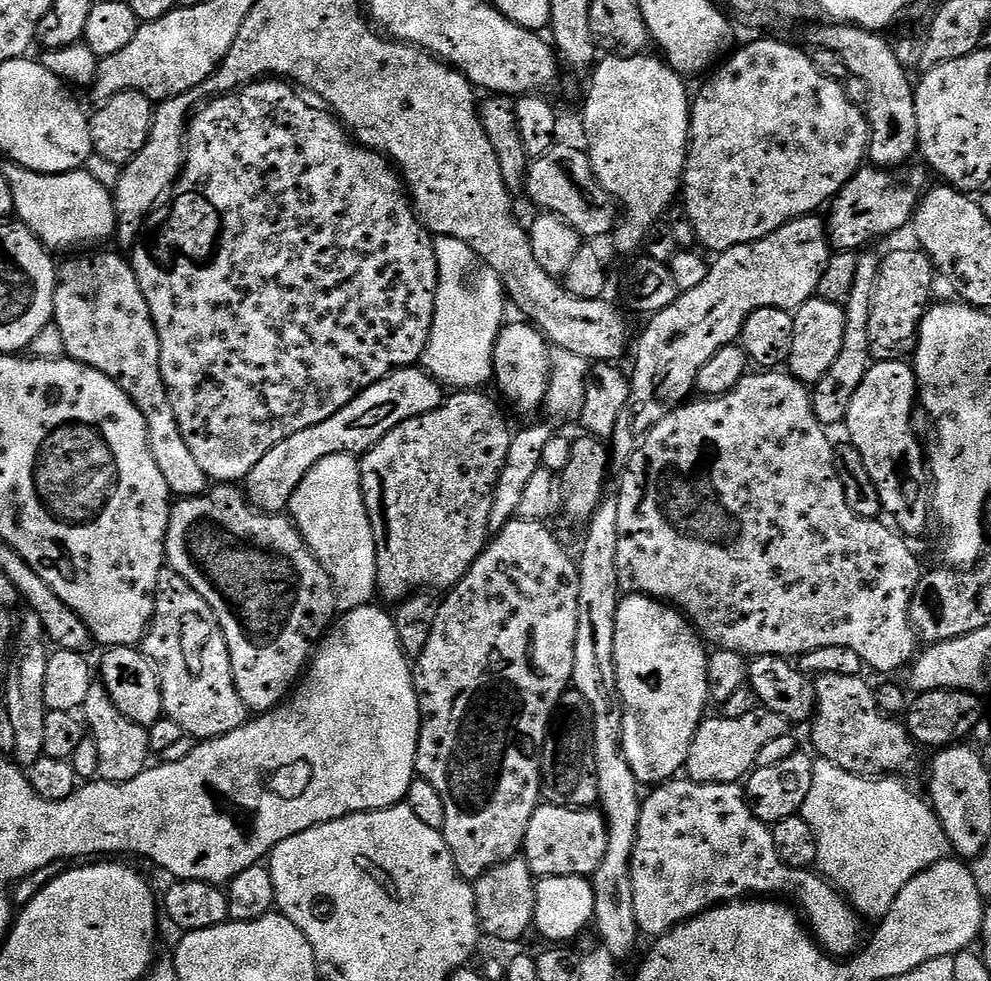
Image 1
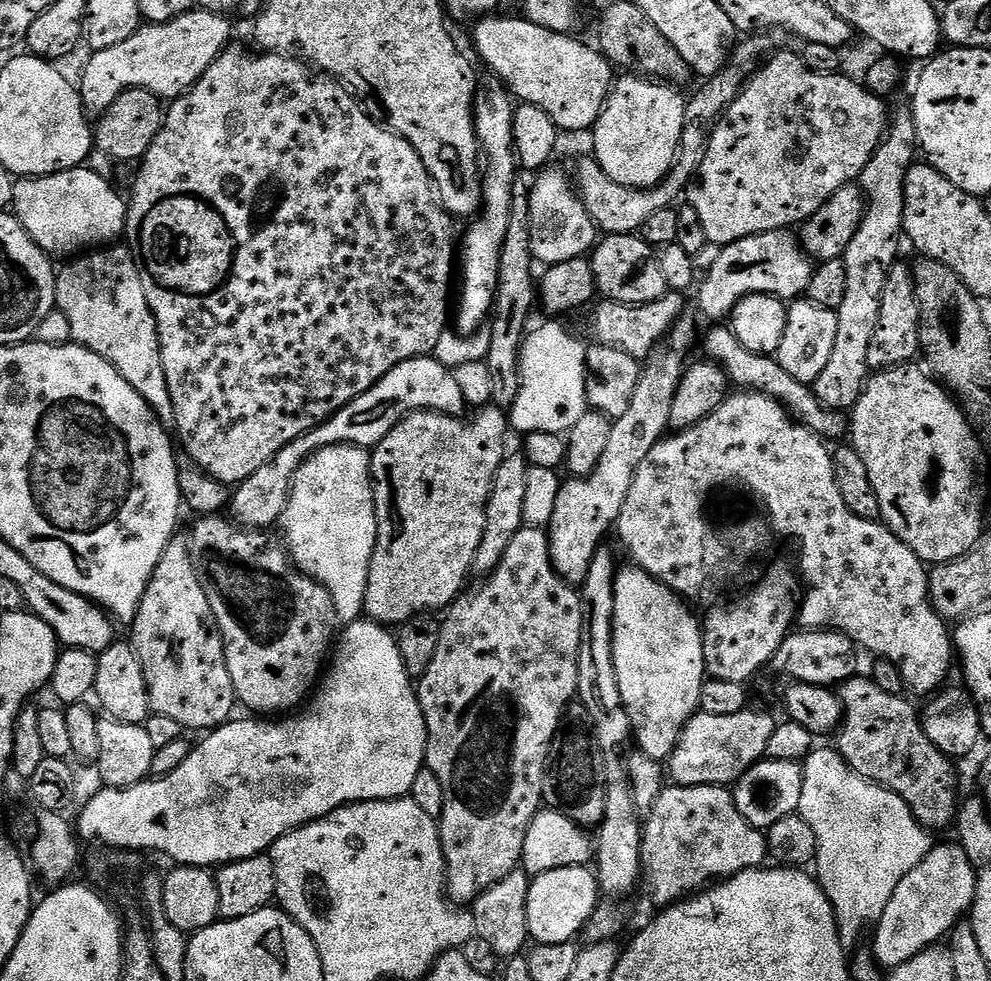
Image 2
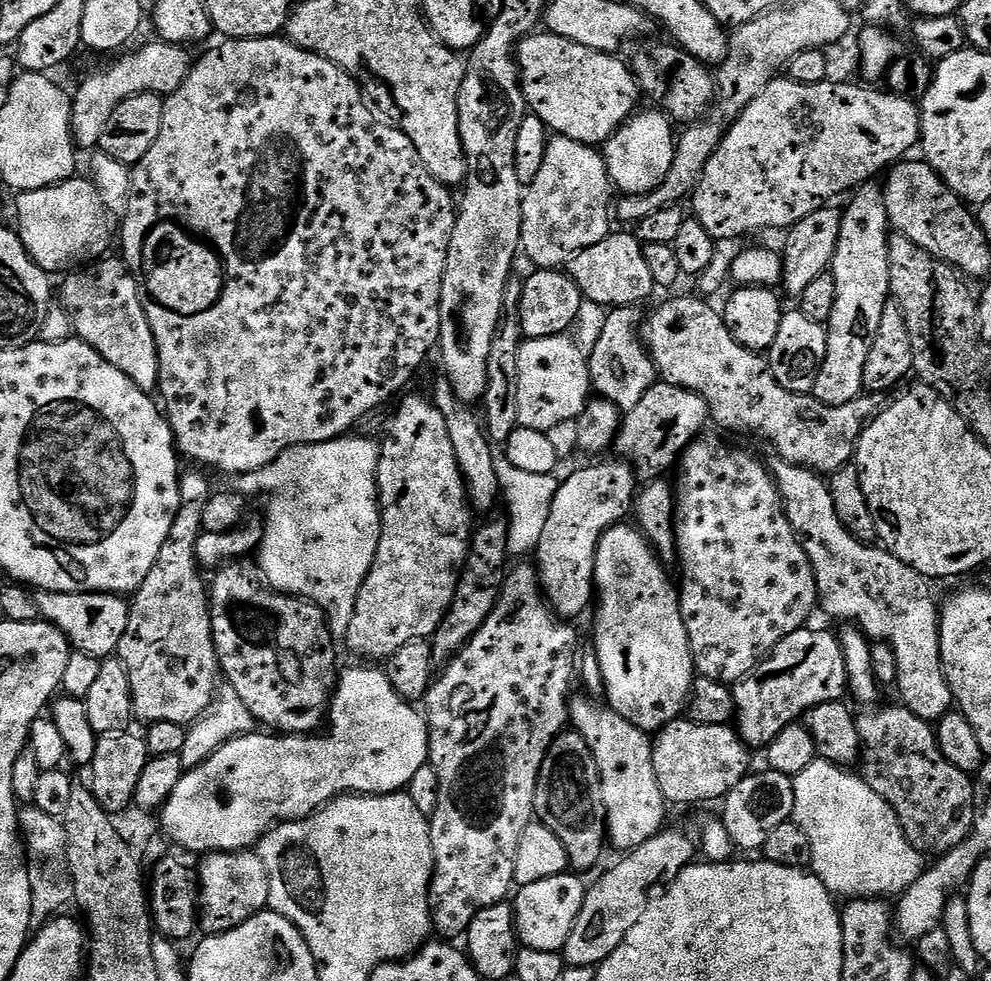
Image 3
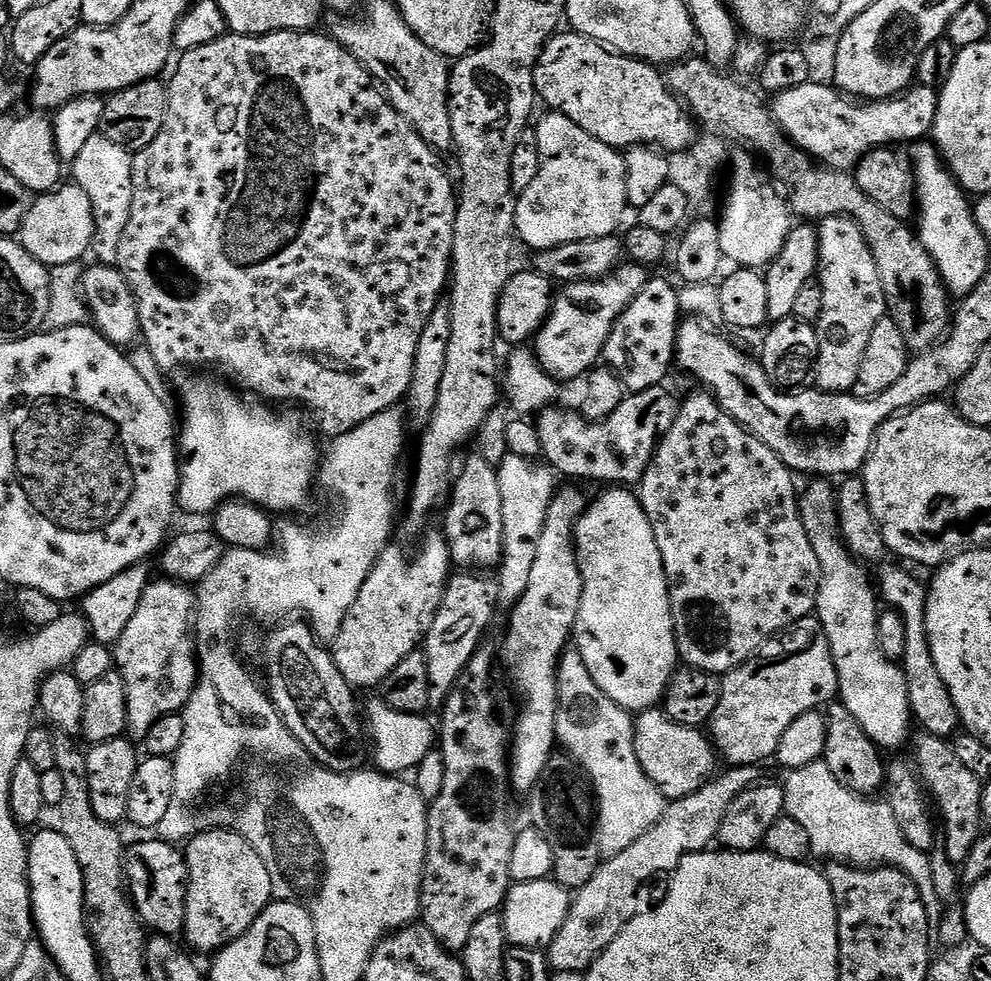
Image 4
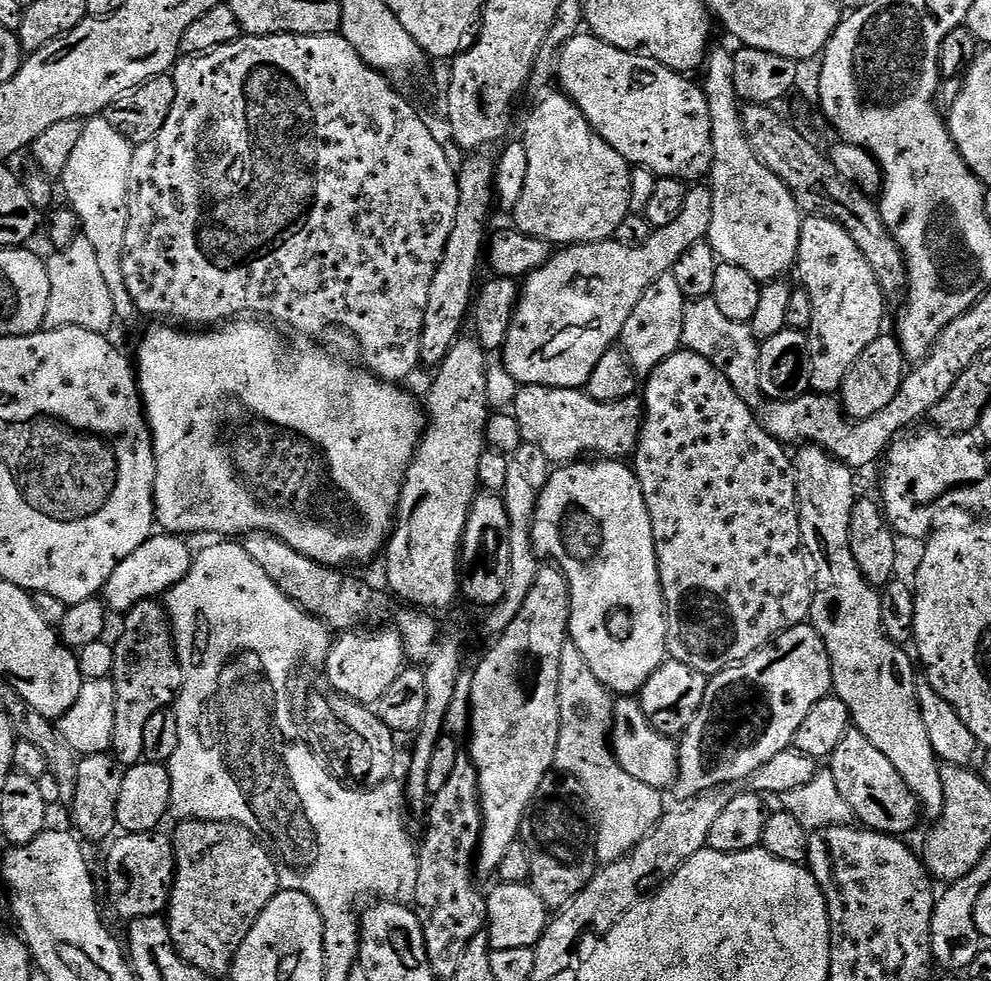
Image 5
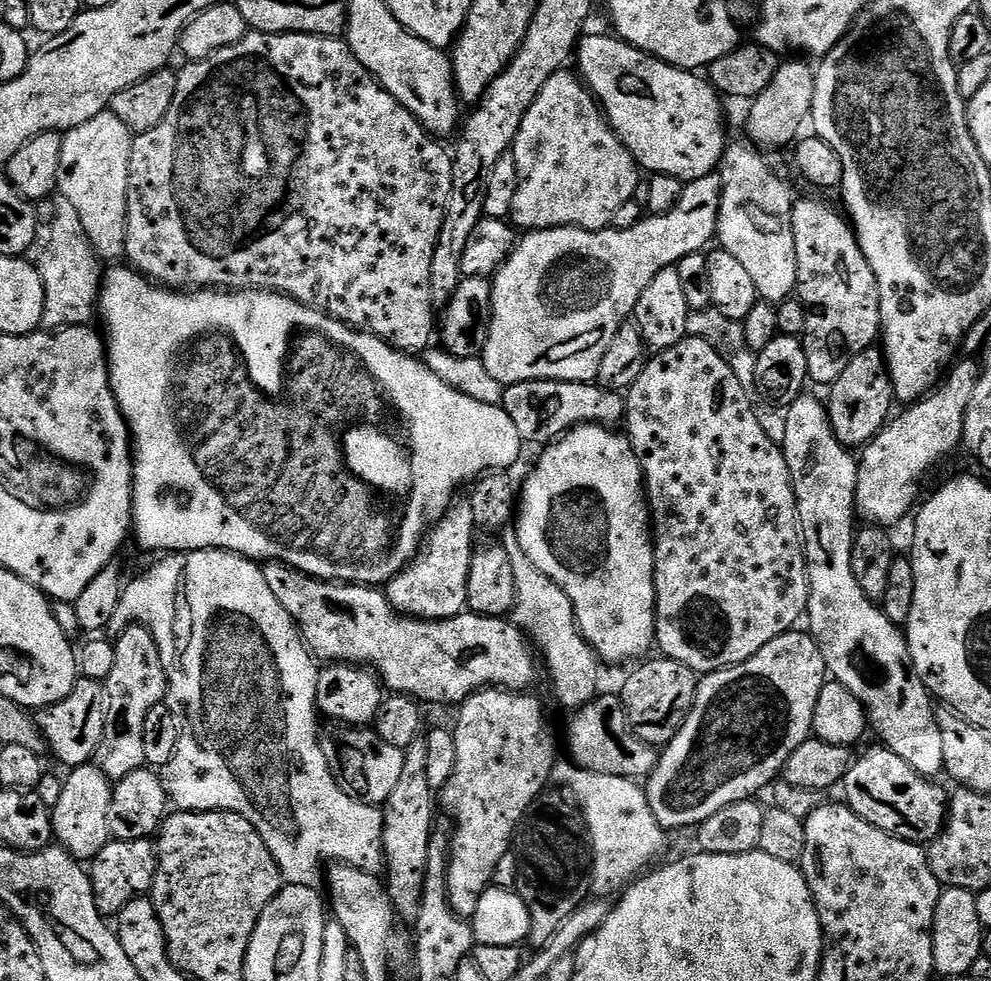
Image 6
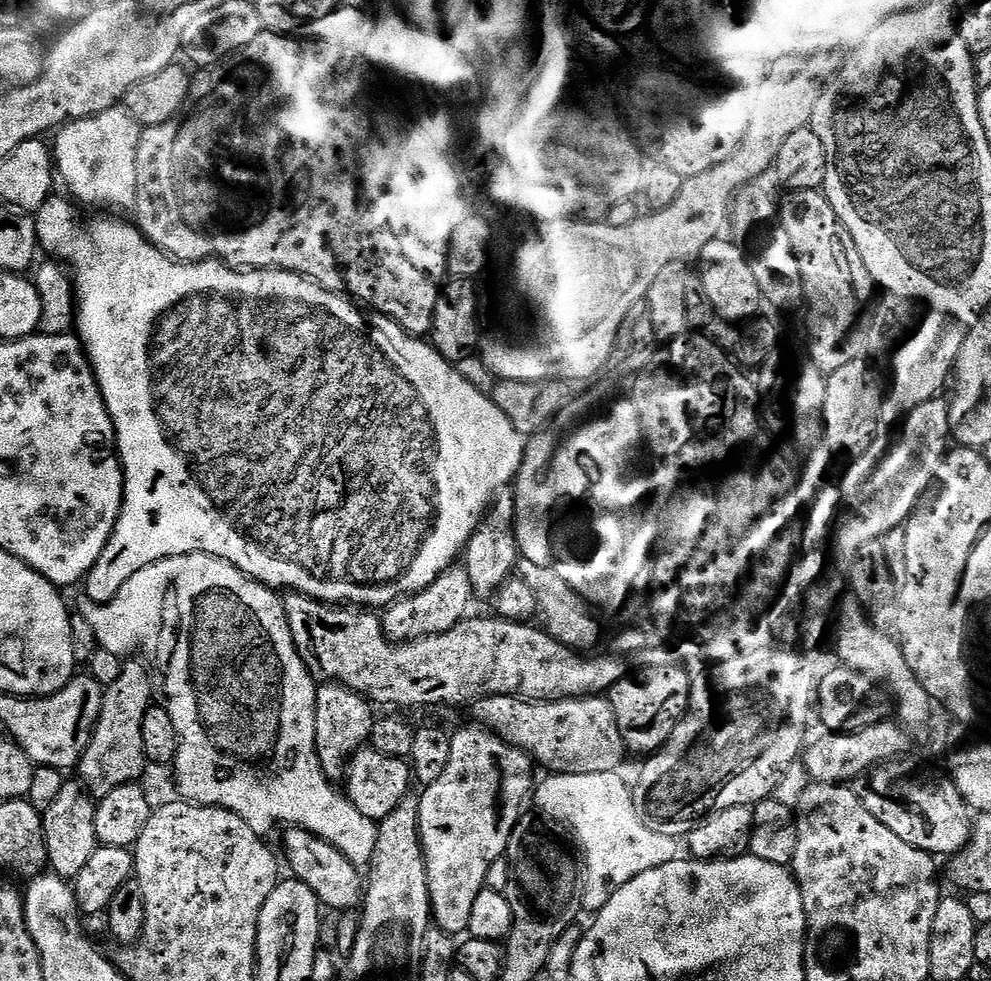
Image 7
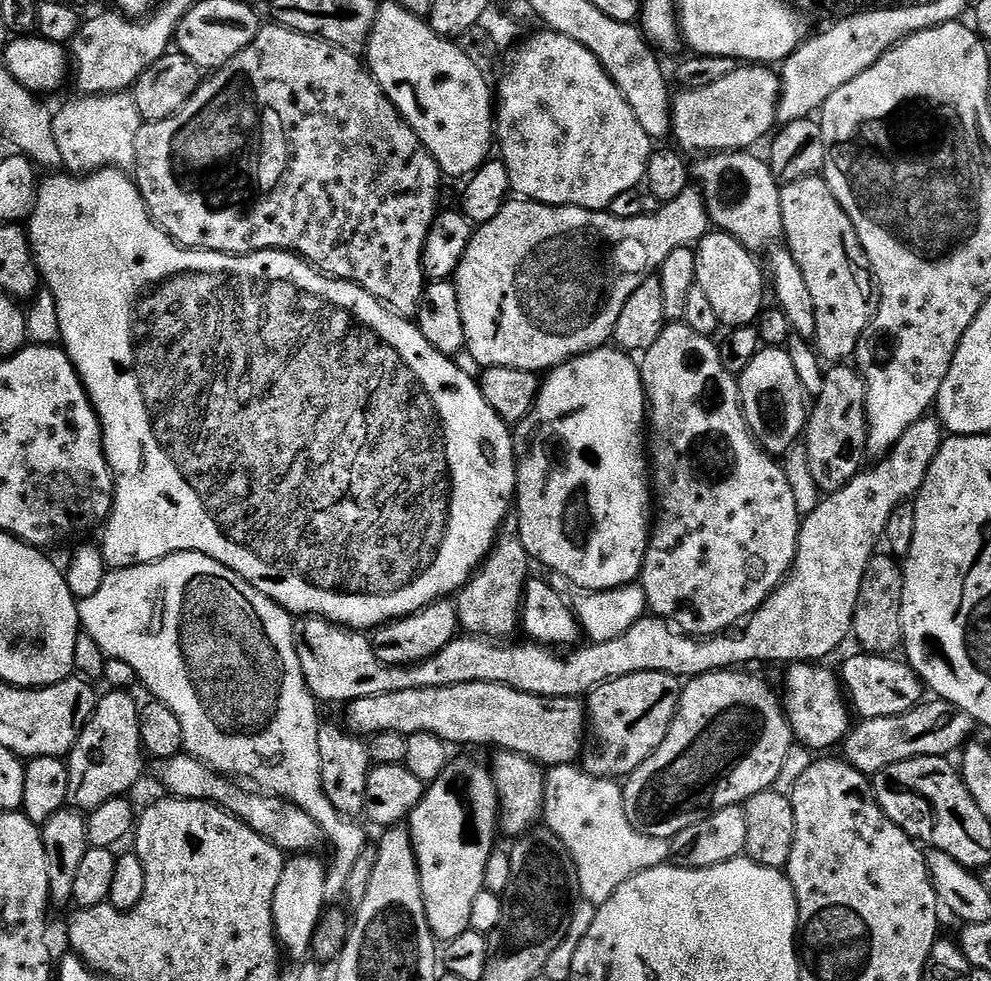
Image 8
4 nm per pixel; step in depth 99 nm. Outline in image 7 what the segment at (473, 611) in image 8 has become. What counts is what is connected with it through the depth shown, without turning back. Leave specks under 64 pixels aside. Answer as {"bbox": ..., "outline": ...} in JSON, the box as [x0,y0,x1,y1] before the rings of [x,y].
{"bbox":[462,486,521,597],"outline":[[[502,486],[496,491],[462,553],[462,564],[468,570],[473,593],[477,597],[491,597],[517,571],[521,559],[516,541],[516,493],[511,487]]]}

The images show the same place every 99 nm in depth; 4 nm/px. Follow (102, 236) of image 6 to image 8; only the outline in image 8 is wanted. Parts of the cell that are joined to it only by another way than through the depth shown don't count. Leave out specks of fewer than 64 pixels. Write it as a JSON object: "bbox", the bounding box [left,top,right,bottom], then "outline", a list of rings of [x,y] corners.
{"bbox":[54,93,144,176],"outline":[[[129,93],[80,96],[55,111],[54,140],[61,151],[64,168],[85,176],[104,168],[131,169],[136,162],[137,136],[144,121]]]}

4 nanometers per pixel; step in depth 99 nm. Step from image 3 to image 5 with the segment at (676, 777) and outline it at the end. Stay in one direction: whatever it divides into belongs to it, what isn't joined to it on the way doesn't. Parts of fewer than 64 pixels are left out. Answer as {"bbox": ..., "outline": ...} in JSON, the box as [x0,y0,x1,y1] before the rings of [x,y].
{"bbox":[610,696,680,790],"outline":[[[620,696],[612,706],[612,735],[610,737],[612,755],[626,770],[626,774],[634,774],[638,782],[646,782],[646,786],[661,790],[671,789],[676,782],[676,770],[680,749],[677,741],[664,736],[646,718],[639,699],[632,696]]]}

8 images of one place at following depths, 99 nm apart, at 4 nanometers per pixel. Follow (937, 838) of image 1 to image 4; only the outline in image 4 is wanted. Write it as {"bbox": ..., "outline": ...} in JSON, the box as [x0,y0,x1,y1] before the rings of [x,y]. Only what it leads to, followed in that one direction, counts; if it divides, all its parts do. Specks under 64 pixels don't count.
{"bbox":[783,759,941,914],"outline":[[[824,759],[810,766],[791,769],[788,781],[783,781],[784,810],[806,829],[810,837],[812,856],[825,856],[828,862],[843,862],[853,866],[887,866],[904,872],[918,886],[918,894],[929,914],[941,907],[938,890],[934,890],[934,874],[930,874],[929,853],[907,840],[892,813],[891,803],[852,792],[834,774]]]}

